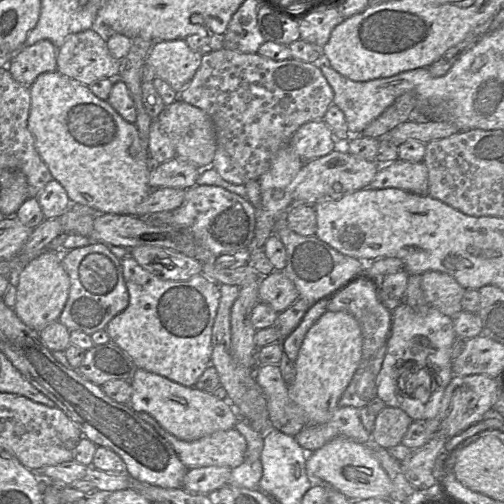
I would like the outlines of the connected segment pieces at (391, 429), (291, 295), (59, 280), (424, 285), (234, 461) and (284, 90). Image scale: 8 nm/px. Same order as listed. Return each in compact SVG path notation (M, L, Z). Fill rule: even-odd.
M385 406L377 413L371 440L385 449L401 443L413 420L400 408Z
M273 271L261 278L258 296L260 302L269 305L279 314L299 298L299 293L284 271Z
M50 248L30 260L16 273L17 293L13 307L17 316L29 327L40 331L51 322L57 321L68 299L70 279L61 262L63 252Z
M440 271L421 274L421 288L430 307L454 317L462 311L463 288L451 275Z
M138 414L171 444L187 469L207 466L234 469L245 461L247 442L235 428L217 431L194 441L185 441L168 432L150 414Z
M223 47L218 51L210 52L202 56L200 67L196 71L190 83L179 92L179 99L206 112L214 123L217 148L211 167L215 168L225 181L235 185L245 185L249 181L258 181L259 178L269 170L276 153L281 147L283 147L283 145L290 143L290 138L300 126L310 121L323 120L329 106L333 103L334 92L319 69L319 62L306 63L294 58L274 61L272 59L262 57L257 53L240 53Z

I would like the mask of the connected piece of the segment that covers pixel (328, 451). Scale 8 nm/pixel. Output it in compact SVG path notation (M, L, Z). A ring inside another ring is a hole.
M338 436L321 448L307 453L306 471L315 483L323 483L335 488L351 501L369 498L390 499L392 482L374 457L368 445Z

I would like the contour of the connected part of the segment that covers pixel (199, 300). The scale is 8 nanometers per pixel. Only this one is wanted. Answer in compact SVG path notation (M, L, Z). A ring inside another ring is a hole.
M131 256L121 260L121 267L129 304L104 328L110 341L132 359L137 369L161 375L186 387L195 386L211 364L212 329L221 298L219 284L201 274L185 281L162 280L141 267Z

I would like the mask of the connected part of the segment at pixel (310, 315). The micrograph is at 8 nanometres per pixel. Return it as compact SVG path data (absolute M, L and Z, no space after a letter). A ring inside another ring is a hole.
M360 279L351 283L336 295L315 302L305 313L295 330L282 339L283 352L292 362L295 362L309 329L327 311L347 312L357 320L360 326L363 338L361 362L338 402L339 407L352 406L360 409L367 406L370 400L377 397L378 374L386 354L386 341L390 332L392 311L382 304L378 297L378 289L370 281Z

